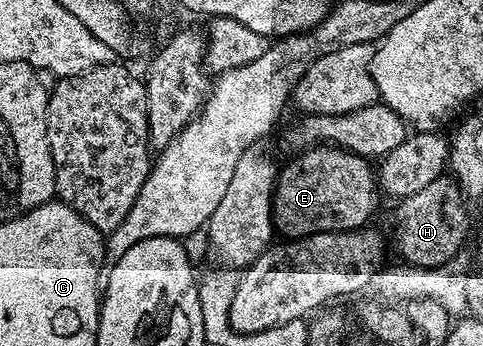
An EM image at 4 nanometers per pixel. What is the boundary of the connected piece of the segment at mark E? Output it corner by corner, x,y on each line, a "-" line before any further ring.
315,145
295,154
287,167
278,172
278,182
274,185
274,225
283,236
297,240
303,236
329,231
354,231
367,226
366,218
374,211
374,202
380,199
376,190
376,171
371,160
365,155
357,155
342,147

